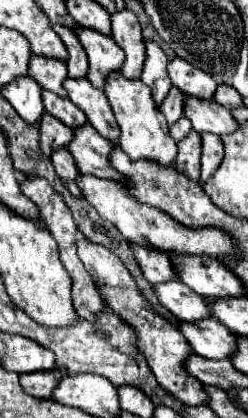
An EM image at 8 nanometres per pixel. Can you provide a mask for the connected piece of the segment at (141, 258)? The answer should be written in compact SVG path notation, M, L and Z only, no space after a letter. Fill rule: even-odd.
M130 244L132 254L150 284L162 284L166 280L176 280L176 272L170 264L168 252L158 252L156 248L142 248L140 244Z

